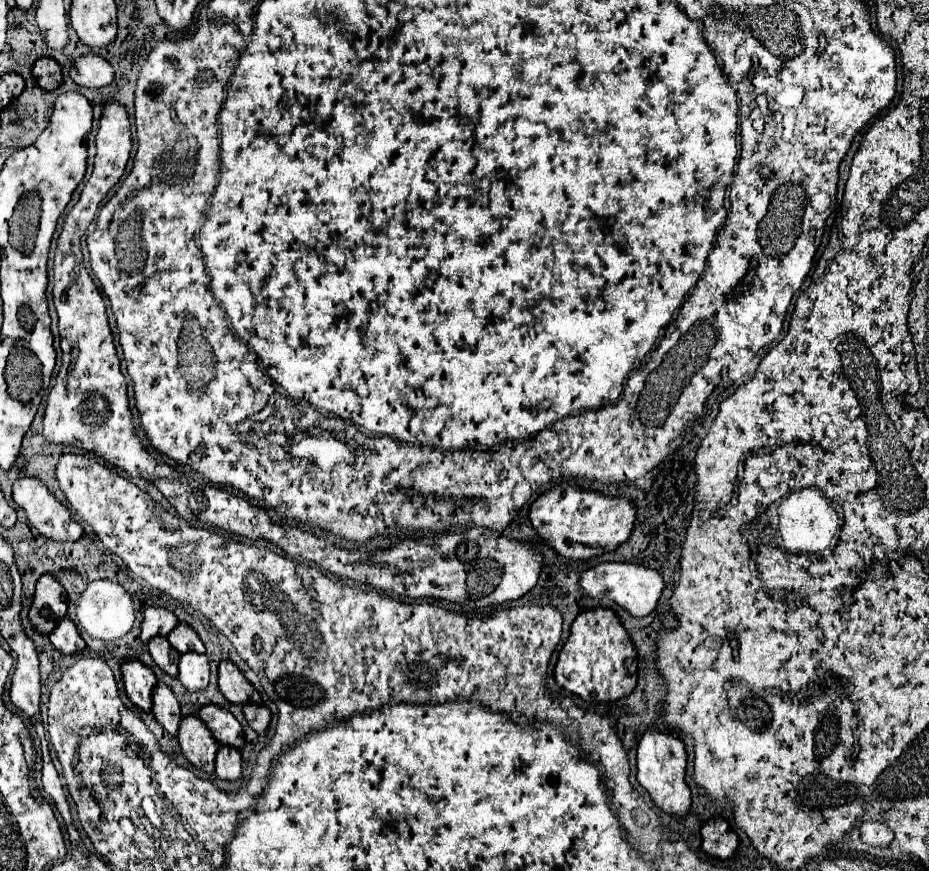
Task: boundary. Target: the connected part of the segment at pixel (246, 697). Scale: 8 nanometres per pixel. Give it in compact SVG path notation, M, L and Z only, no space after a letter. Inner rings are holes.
M224 659L220 663L218 677L220 677L220 691L228 701L236 705L244 705L244 703L260 705L262 703L260 693L250 685L250 681L242 675L242 671L230 659Z

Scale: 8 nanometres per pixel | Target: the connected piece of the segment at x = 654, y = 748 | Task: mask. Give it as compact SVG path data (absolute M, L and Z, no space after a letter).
M658 729L644 731L638 743L638 783L650 793L652 801L674 817L682 817L690 809L690 787L686 785L686 745L682 739L660 733Z

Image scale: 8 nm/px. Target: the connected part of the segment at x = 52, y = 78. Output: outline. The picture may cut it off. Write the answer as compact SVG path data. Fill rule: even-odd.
M40 57L32 67L32 75L34 75L36 83L40 87L44 87L44 91L54 91L62 83L62 69L50 57Z

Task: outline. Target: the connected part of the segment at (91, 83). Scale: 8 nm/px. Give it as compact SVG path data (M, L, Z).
M86 53L74 61L70 67L70 77L80 85L80 87L106 87L114 79L114 71L110 63L94 53Z

